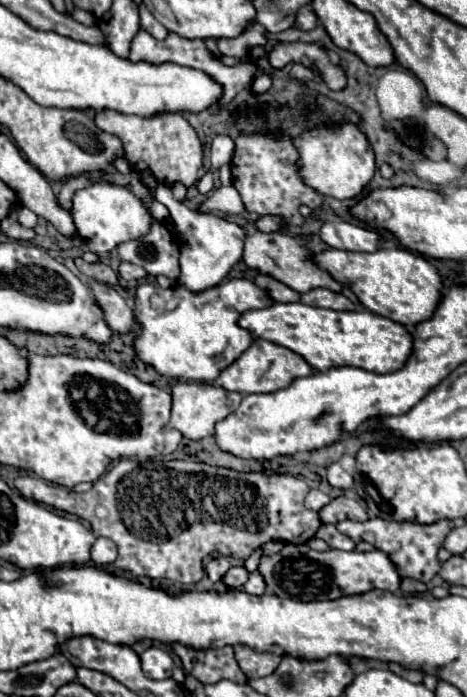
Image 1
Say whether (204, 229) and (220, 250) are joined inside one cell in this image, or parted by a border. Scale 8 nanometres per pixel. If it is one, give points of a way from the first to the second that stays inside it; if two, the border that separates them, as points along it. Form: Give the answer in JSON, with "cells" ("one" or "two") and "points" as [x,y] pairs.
{"cells":"one","points":[[209,240]]}

